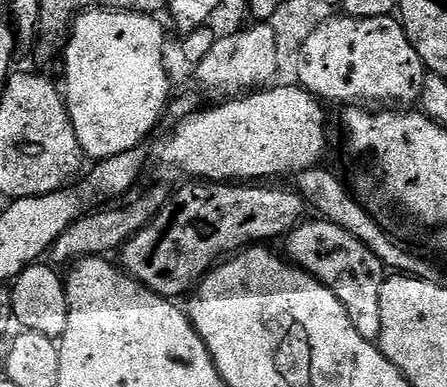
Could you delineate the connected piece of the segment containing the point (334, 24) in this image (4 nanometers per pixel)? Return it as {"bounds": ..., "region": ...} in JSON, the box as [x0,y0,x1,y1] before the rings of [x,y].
{"bounds":[299,17,426,105],"region":[[[331,17],[318,25],[302,45],[299,86],[321,101],[329,99],[343,105],[415,104],[423,89],[426,68],[414,45],[410,45],[399,18],[339,18]]]}

